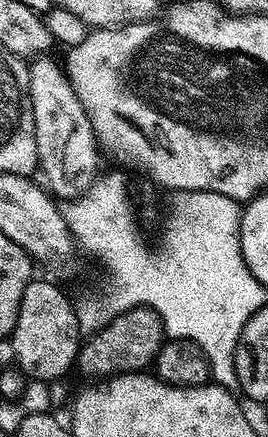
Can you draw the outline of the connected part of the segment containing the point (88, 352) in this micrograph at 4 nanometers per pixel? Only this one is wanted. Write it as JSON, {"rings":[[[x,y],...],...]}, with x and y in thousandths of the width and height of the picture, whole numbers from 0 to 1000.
{"rings":[[[470,705],[440,714],[384,748],[358,753],[332,780],[299,789],[284,840],[317,851],[362,856],[433,856],[440,851],[519,851],[552,844],[575,831],[623,771],[601,730],[563,705]]]}

